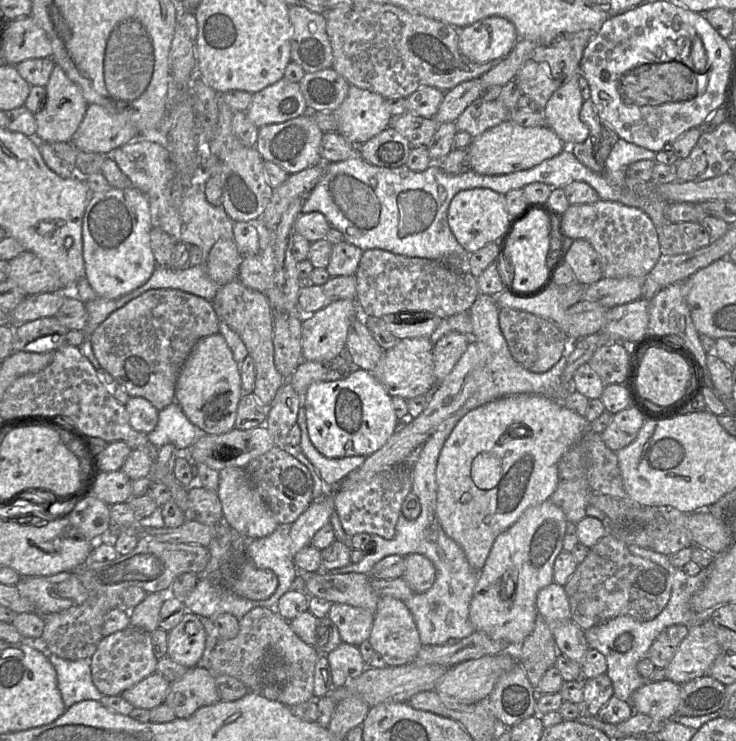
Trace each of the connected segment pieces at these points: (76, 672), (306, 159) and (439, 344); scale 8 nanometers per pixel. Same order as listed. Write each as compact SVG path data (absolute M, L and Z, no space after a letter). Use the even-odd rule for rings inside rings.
M48 653L66 709L82 701L100 701L102 693L91 677L90 660L69 661Z
M307 112L282 123L260 127L255 147L265 161L278 165L291 175L322 161L320 148L323 134L312 113Z
M452 331L443 335L433 346L434 375L441 382L454 368L467 349L471 336Z

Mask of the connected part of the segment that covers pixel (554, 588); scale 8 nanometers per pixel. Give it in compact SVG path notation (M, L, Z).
M555 582L538 592L536 606L538 615L550 625L571 619L570 605L564 586Z

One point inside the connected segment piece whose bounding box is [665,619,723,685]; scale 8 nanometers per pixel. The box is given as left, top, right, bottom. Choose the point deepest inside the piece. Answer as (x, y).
(695, 655)

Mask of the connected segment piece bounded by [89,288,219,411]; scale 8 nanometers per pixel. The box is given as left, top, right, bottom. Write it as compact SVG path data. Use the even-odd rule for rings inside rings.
M150 289L111 313L89 336L100 367L108 372L130 397L148 400L158 411L175 401L179 373L192 348L202 338L218 333L219 318L212 301L177 289Z

